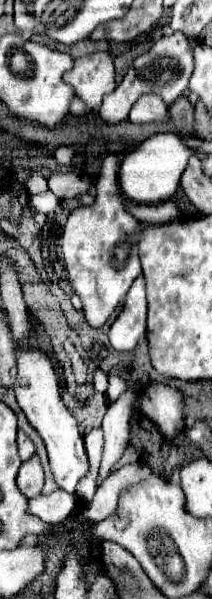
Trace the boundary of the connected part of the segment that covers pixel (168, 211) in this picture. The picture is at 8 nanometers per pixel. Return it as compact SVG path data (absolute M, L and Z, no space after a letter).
M121 195L121 201L125 209L135 217L135 219L149 219L149 221L173 221L179 217L179 209L173 201L163 201L157 205L135 205L133 201L127 201Z

